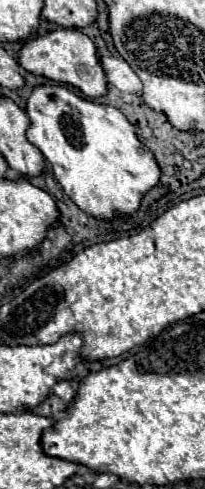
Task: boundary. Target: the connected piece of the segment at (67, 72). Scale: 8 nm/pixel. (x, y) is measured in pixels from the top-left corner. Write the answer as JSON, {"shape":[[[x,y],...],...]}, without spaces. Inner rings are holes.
{"shape":[[[59,28],[55,32],[49,32],[47,36],[25,42],[19,52],[19,64],[35,76],[45,76],[49,80],[81,90],[85,98],[99,98],[107,92],[107,78],[101,68],[97,46],[91,42],[89,36],[75,28]]]}

